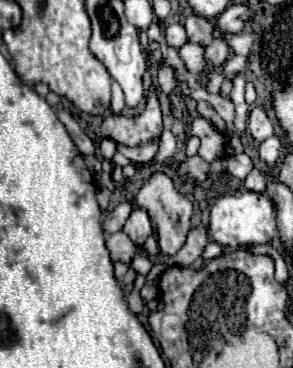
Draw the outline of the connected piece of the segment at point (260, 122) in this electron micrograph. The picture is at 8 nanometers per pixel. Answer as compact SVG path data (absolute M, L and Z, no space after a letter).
M254 108L250 112L248 132L250 132L250 136L252 136L254 142L262 142L262 140L266 140L266 138L270 138L274 134L272 122L268 120L268 116L266 116L266 112L262 108Z

